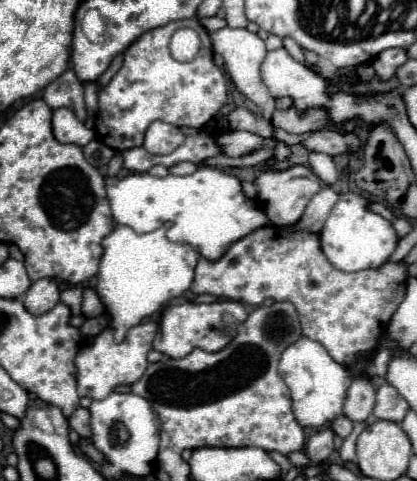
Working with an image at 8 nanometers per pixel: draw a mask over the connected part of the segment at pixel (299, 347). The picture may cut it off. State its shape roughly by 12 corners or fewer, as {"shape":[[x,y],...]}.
{"shape":[[304,336],[284,350],[280,376],[298,424],[342,416],[354,378]]}

